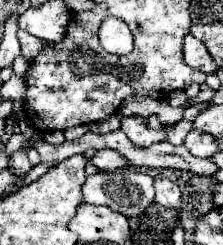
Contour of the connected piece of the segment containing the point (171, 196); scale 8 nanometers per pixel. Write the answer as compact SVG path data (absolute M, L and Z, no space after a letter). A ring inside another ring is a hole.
M156 179L154 187L156 187L156 203L168 209L176 209L176 211L182 207L182 193L176 183L168 179Z

